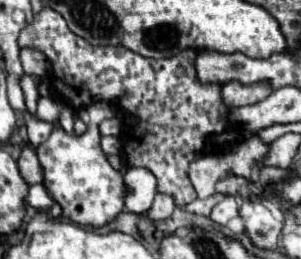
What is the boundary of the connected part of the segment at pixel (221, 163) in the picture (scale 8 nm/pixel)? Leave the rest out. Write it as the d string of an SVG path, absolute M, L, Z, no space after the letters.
M258 137L242 141L236 149L228 153L210 153L202 155L202 159L194 159L188 169L188 177L198 193L200 199L206 199L216 193L216 183L238 175L244 179L258 179L254 175L256 163L266 155L268 145L262 143Z

